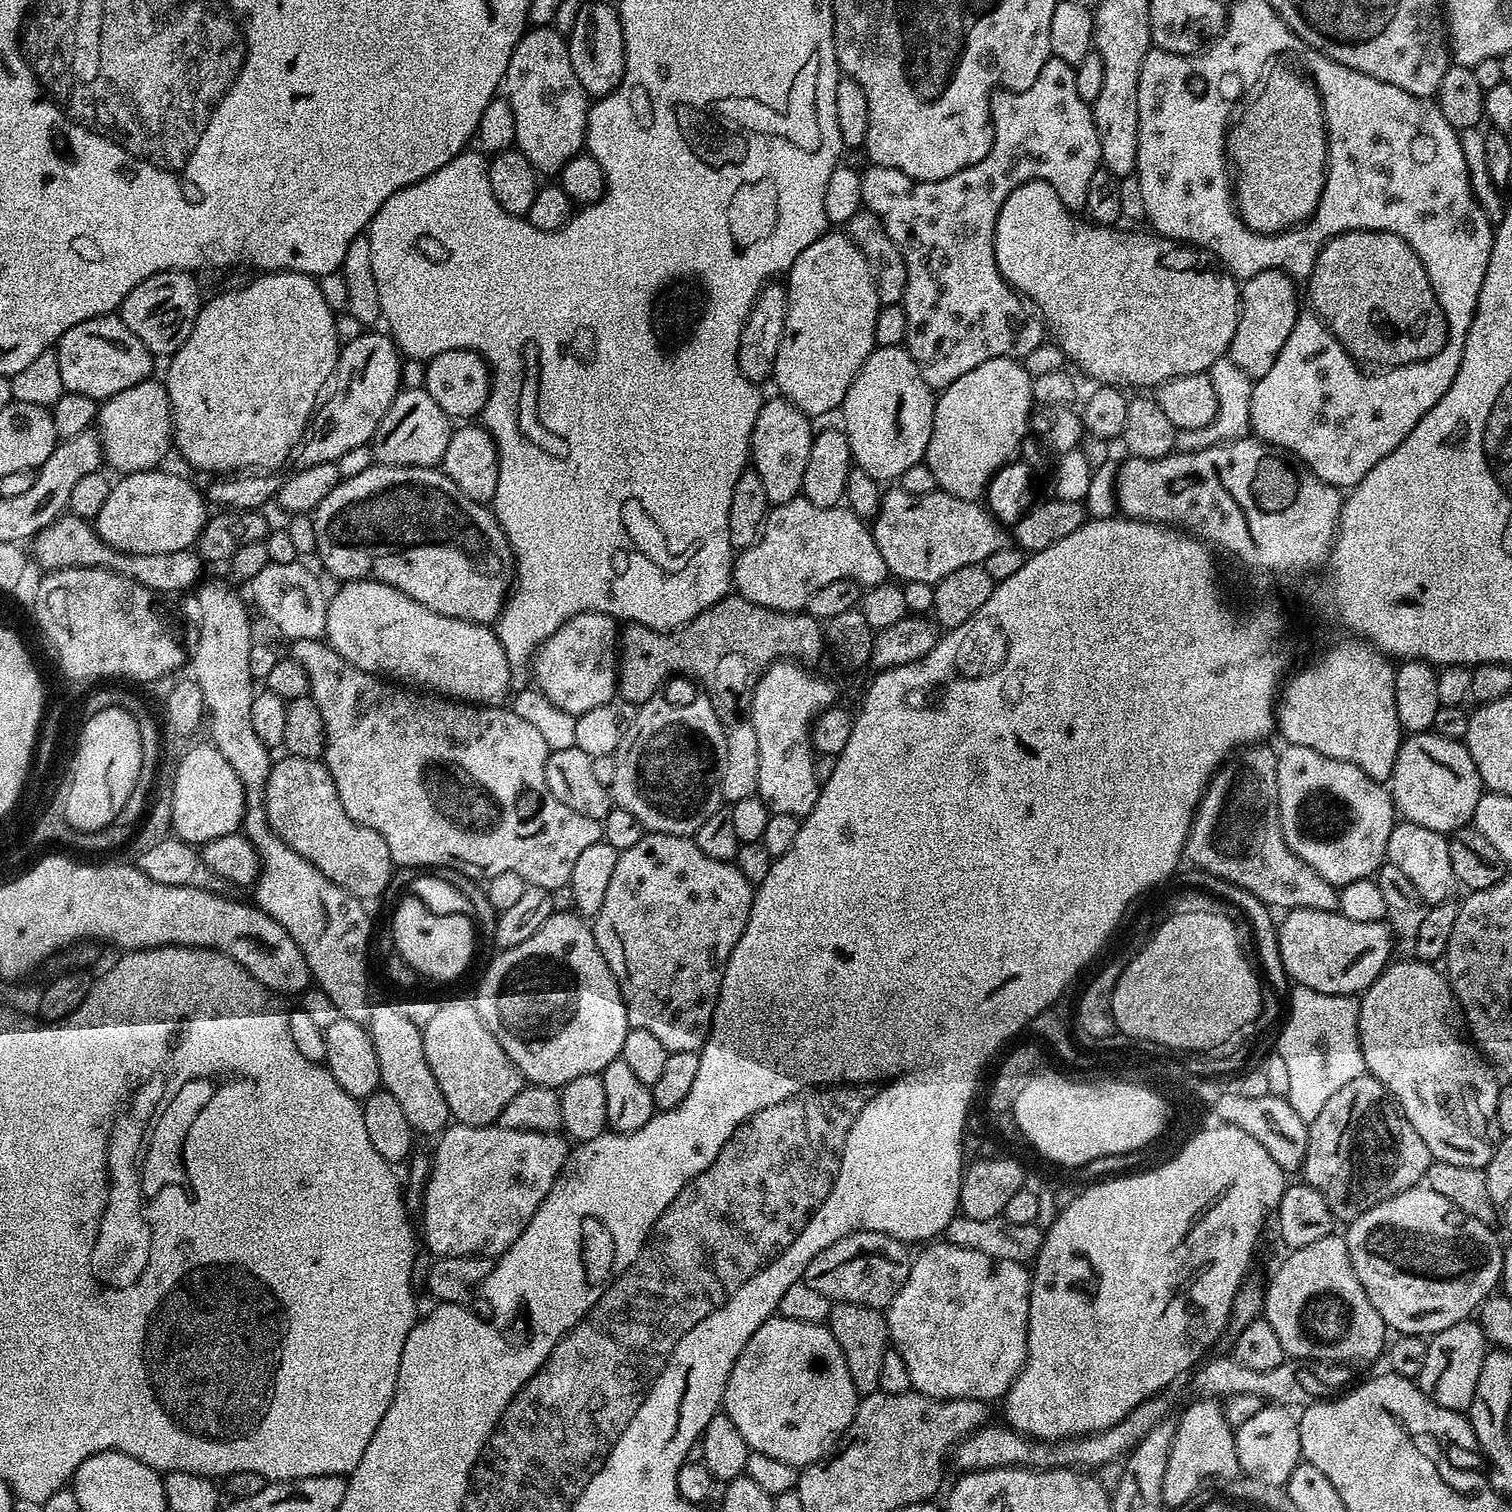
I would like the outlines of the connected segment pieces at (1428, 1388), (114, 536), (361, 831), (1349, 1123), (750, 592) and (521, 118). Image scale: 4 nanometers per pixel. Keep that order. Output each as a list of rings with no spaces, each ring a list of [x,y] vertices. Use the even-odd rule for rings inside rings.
[[[1469,1318],[1458,1322],[1454,1326],[1446,1326],[1446,1330],[1436,1333],[1428,1340],[1426,1350],[1426,1362],[1418,1377],[1420,1389],[1428,1395],[1431,1400],[1438,1402],[1438,1406],[1446,1406],[1446,1410],[1467,1413],[1470,1402],[1474,1398],[1474,1385],[1478,1383],[1478,1370],[1482,1370],[1482,1358],[1486,1351],[1484,1331],[1480,1329],[1475,1319]]]
[[[164,471],[130,472],[113,483],[110,498],[94,521],[97,534],[111,548],[130,554],[170,554],[187,552],[200,539],[210,515],[205,493],[186,477]]]
[[[287,754],[281,757],[273,763],[264,791],[266,818],[272,831],[290,846],[290,850],[302,854],[302,858],[318,866],[330,882],[342,886],[342,890],[352,896],[382,895],[394,871],[390,850],[386,842],[382,842],[382,834],[354,822],[350,814],[342,810],[334,778],[330,778],[324,763]]]
[[[1365,1074],[1354,1078],[1354,1082],[1346,1082],[1346,1086],[1332,1095],[1326,1106],[1322,1106],[1318,1118],[1309,1123],[1302,1180],[1326,1198],[1337,1221],[1351,1222],[1382,1201],[1417,1187],[1427,1177],[1428,1167],[1433,1162],[1426,1142],[1422,1142],[1418,1130],[1410,1126],[1396,1101],[1388,1095],[1388,1089],[1373,1076]]]
[[[798,495],[790,502],[777,504],[764,519],[762,535],[756,543],[743,549],[735,557],[732,566],[732,583],[739,595],[758,606],[766,606],[779,612],[798,612],[807,609],[814,590],[822,590],[829,582],[838,578],[850,578],[862,586],[883,584],[889,579],[886,558],[872,537],[871,527],[861,517],[852,513],[847,506],[819,508],[805,496]]]
[[[532,26],[525,31],[518,46],[514,46],[503,87],[514,110],[515,147],[537,173],[559,173],[570,158],[585,151],[590,97],[578,82],[578,74],[574,74],[568,41],[555,27]]]

